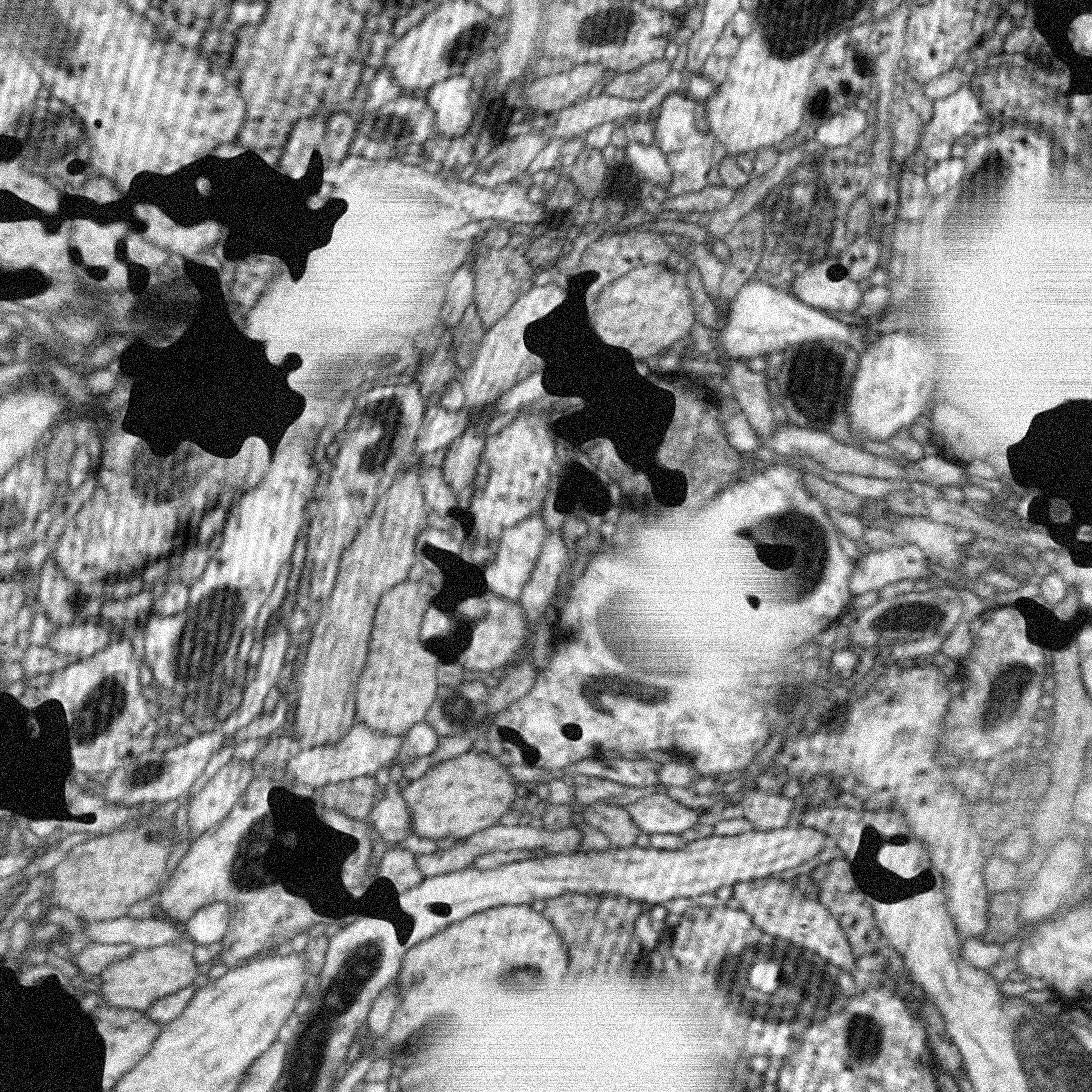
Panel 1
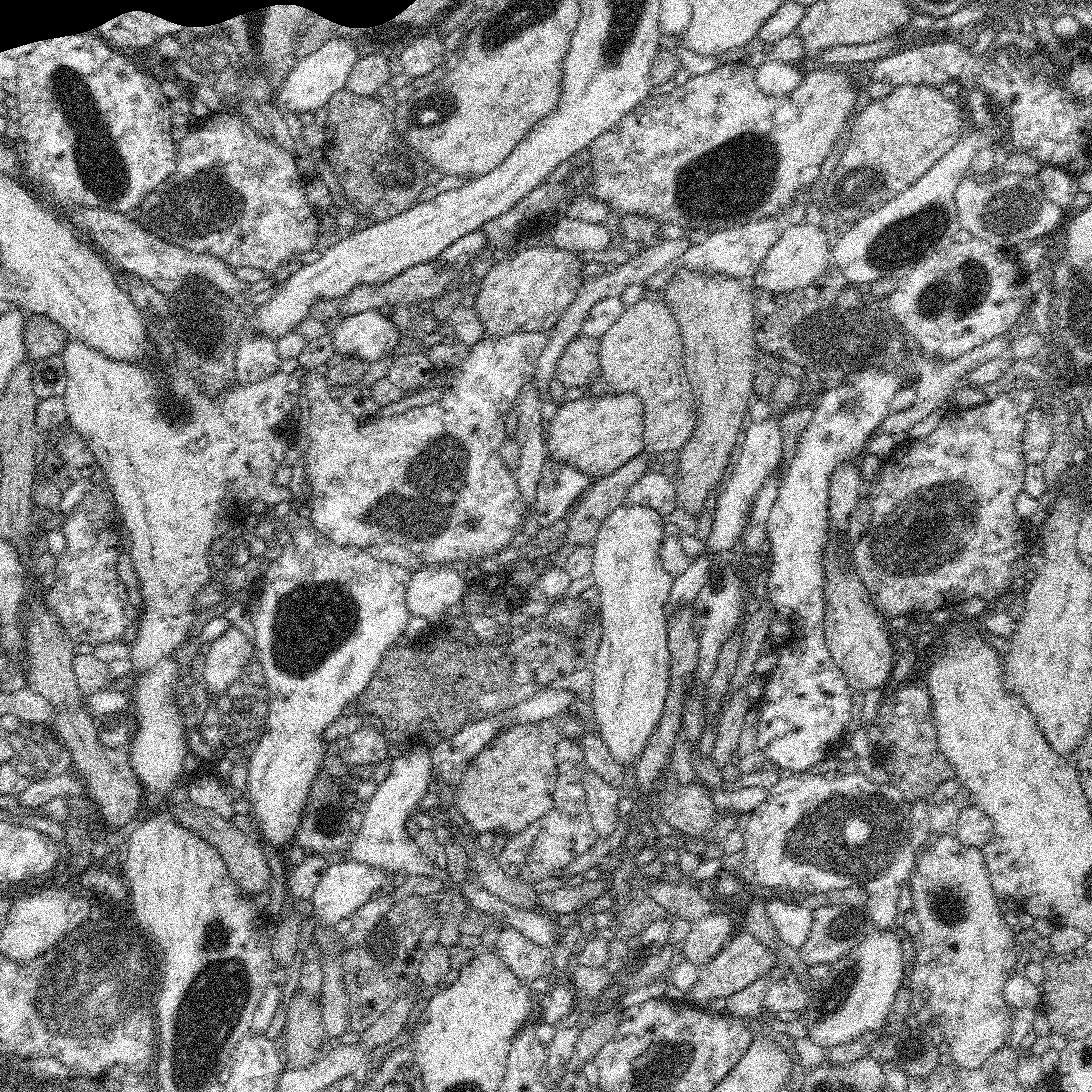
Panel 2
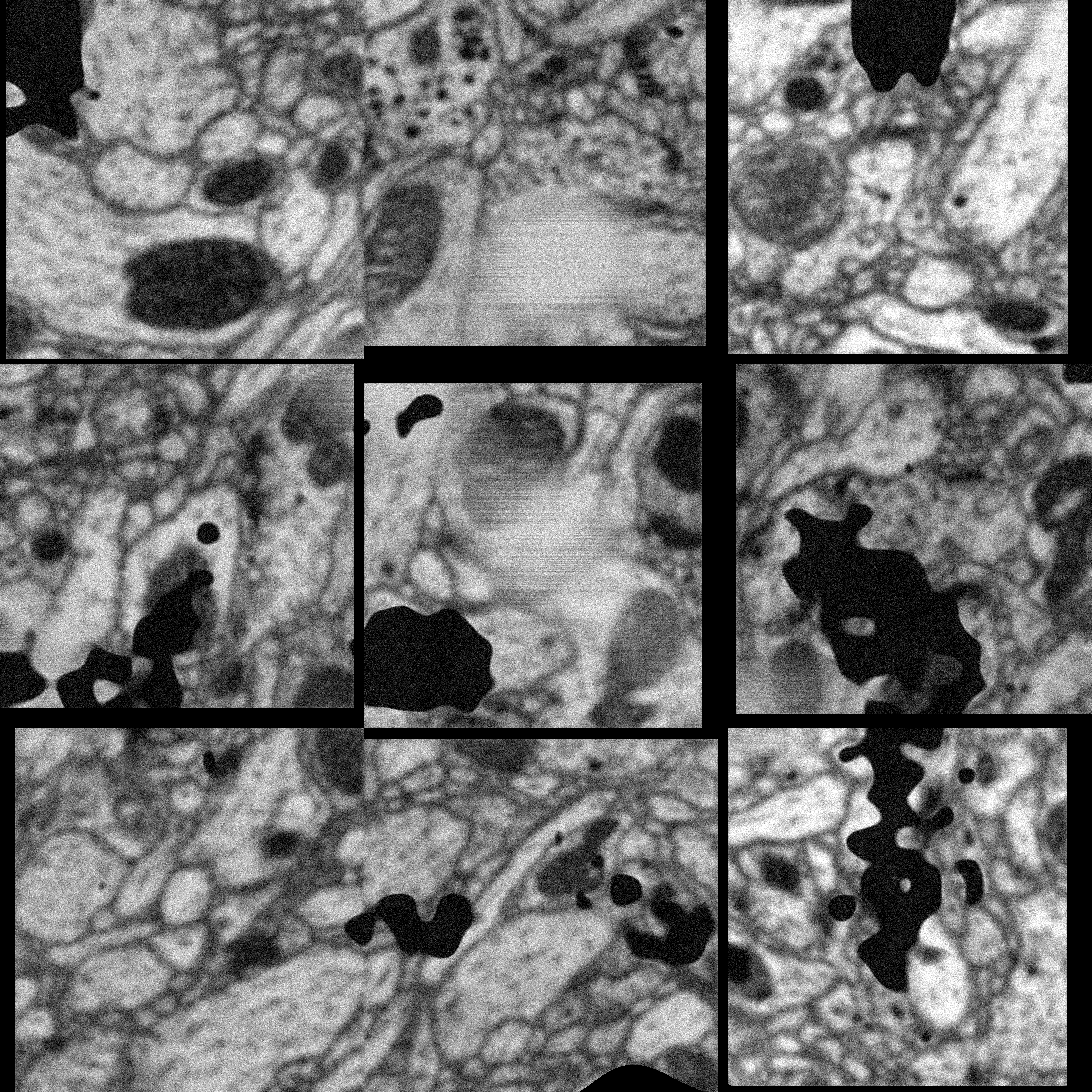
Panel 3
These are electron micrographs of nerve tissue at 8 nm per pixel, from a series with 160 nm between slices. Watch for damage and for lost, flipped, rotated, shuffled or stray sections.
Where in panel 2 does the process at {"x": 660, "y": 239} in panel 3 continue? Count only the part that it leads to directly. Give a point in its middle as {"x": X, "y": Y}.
{"x": 508, "y": 785}

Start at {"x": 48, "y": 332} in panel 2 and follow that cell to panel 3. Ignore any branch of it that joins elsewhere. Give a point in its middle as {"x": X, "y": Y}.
{"x": 986, "y": 937}

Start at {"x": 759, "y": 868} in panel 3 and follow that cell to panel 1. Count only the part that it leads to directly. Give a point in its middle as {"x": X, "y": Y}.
{"x": 840, "y": 891}

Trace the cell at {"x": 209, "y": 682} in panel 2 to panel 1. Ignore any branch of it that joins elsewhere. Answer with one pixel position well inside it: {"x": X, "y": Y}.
{"x": 904, "y": 562}

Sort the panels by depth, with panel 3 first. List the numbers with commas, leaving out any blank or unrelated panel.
3, 1, 2

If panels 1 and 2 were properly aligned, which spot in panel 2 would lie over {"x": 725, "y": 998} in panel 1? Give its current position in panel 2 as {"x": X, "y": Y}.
{"x": 237, "y": 168}

